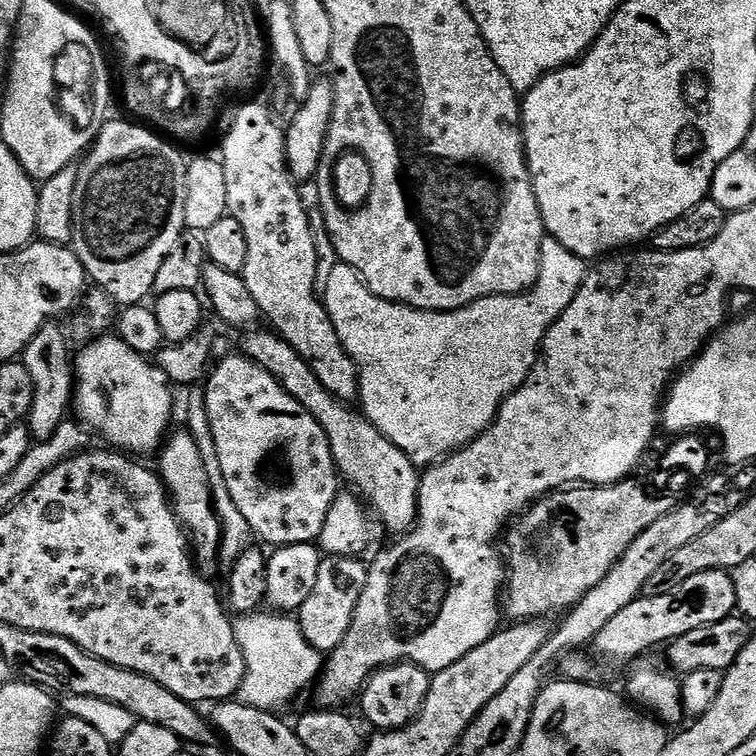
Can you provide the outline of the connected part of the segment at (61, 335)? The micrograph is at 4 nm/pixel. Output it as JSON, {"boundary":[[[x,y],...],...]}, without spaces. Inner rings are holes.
{"boundary":[[[56,322],[43,324],[38,330],[38,334],[34,334],[34,338],[30,338],[30,342],[22,353],[22,363],[26,366],[26,370],[30,370],[30,378],[34,381],[34,402],[28,411],[26,427],[31,439],[36,442],[43,442],[52,437],[58,430],[58,426],[62,426],[62,422],[69,419],[70,409],[74,404],[74,356],[71,351],[68,353],[70,336],[65,329],[63,332],[58,325],[59,323]]]}

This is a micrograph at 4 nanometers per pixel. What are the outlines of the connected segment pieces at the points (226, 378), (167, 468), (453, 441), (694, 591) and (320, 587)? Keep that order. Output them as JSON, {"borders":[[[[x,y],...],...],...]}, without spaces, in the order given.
{"borders":[[[[231,354],[225,357],[224,360],[219,361],[207,373],[206,383],[202,389],[205,394],[206,414],[209,415],[210,432],[213,434],[214,449],[217,450],[218,461],[222,468],[226,487],[230,490],[230,497],[234,498],[238,510],[242,512],[243,517],[249,522],[253,533],[259,538],[261,536],[265,540],[265,542],[263,541],[265,545],[272,544],[271,546],[310,544],[319,541],[322,534],[322,526],[326,526],[326,514],[330,514],[330,506],[336,501],[338,495],[338,487],[336,488],[336,480],[338,481],[336,463],[332,457],[330,442],[326,438],[322,426],[274,377],[266,374],[266,370],[262,370],[262,366],[258,366],[253,360],[248,359],[243,354]]],[[[187,430],[173,431],[164,440],[159,449],[160,468],[158,475],[168,489],[172,508],[176,517],[190,533],[190,544],[194,549],[194,560],[201,569],[208,570],[211,564],[217,563],[220,555],[221,527],[212,504],[212,490],[208,484],[206,466],[203,465],[202,454],[191,433]]],[[[545,235],[536,285],[516,296],[497,296],[495,300],[487,296],[456,312],[424,312],[378,298],[364,285],[354,266],[338,263],[331,271],[322,299],[334,330],[338,330],[338,338],[356,367],[360,379],[358,404],[364,416],[405,452],[417,469],[424,470],[477,440],[496,421],[506,397],[518,391],[531,374],[545,334],[566,306],[574,302],[585,275],[586,261],[566,250],[553,236]]],[[[706,570],[702,574],[694,574],[694,578],[686,578],[674,594],[642,594],[630,602],[630,606],[614,614],[614,618],[610,618],[606,627],[596,635],[595,655],[605,656],[608,660],[636,660],[655,644],[667,646],[682,634],[690,634],[690,630],[698,630],[698,626],[722,622],[736,611],[736,583],[731,575],[722,570]]],[[[325,555],[321,559],[314,590],[310,590],[310,598],[302,602],[298,613],[302,634],[306,642],[314,646],[314,650],[330,654],[335,648],[342,646],[354,622],[354,610],[358,610],[358,598],[362,598],[362,590],[366,590],[369,565],[363,564],[364,562],[355,556]]]]}

